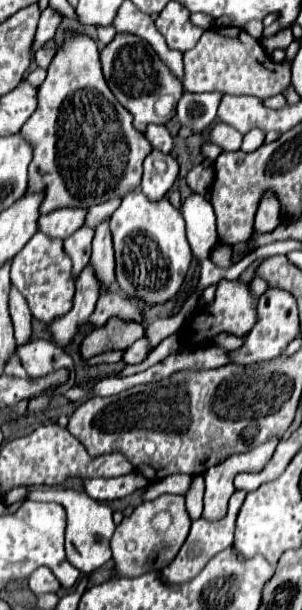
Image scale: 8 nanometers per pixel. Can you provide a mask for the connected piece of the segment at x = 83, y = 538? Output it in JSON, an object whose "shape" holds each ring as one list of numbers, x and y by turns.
{"shape":[[37,487,31,491,29,499,35,501,55,501,63,505,67,513,67,531,65,531,65,549,67,549,67,559,81,571,81,573,91,573,93,569,101,567,105,561,111,559,111,547,109,541,113,537,116,529,113,523,113,511,107,503,95,501,89,495,75,491,75,489,63,489,63,487]]}

